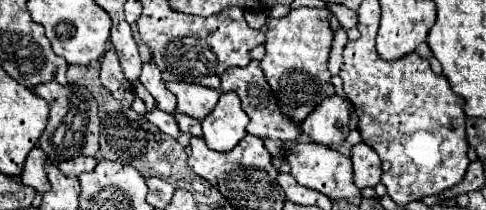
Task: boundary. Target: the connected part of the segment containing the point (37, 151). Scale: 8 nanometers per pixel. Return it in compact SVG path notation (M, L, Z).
M34 148L24 164L24 172L22 172L22 182L26 186L32 186L38 194L44 194L50 190L50 182L44 174L44 162L46 162L46 154L42 152L42 148Z

